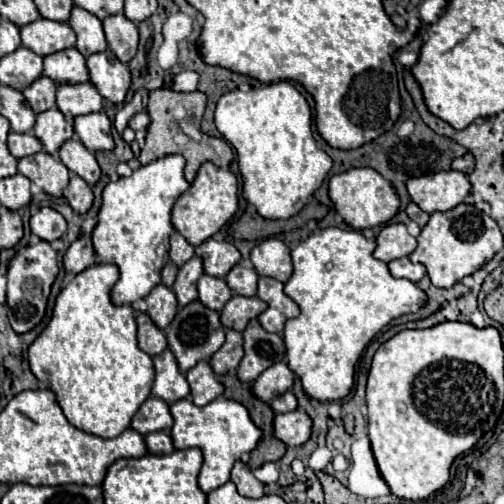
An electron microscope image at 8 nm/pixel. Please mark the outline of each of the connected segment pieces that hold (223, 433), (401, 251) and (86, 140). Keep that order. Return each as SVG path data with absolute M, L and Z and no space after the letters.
M184 398L170 406L170 414L174 418L174 426L170 432L174 448L176 450L186 450L186 448L202 450L204 464L198 476L198 486L206 494L230 480L230 470L234 462L240 460L242 454L252 452L262 436L262 432L250 420L248 410L242 404L234 400L226 400L226 398L216 398L204 408L198 408L188 398Z
M386 224L376 236L376 256L380 262L392 262L396 258L412 254L416 248L416 238L406 232L404 224Z
M92 112L74 118L74 132L78 134L80 142L92 150L114 150L112 140L112 122L104 112Z

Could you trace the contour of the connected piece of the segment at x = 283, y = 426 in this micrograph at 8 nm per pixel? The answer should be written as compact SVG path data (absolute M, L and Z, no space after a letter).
M294 410L274 416L274 436L286 446L302 446L312 432L312 420L306 412Z

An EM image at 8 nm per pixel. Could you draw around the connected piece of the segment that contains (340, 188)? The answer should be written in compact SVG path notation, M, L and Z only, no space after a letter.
M350 168L342 174L332 176L328 182L328 196L330 196L336 212L354 230L380 226L380 224L388 222L398 210L398 196L396 196L392 184L388 180L384 180L372 168Z

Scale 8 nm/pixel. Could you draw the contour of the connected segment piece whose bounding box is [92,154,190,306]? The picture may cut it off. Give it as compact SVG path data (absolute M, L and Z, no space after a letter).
M170 154L140 166L132 176L118 178L104 188L92 246L98 264L114 264L120 270L120 278L110 292L114 304L134 304L160 284L160 270L168 260L168 238L174 232L170 210L188 188L190 184L184 178L184 158L180 154Z

